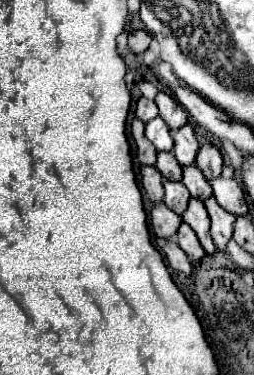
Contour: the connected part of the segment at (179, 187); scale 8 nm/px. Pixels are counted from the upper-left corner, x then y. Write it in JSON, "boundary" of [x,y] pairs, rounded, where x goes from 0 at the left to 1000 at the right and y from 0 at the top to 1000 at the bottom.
{"boundary":[[[650,483],[642,493],[650,493],[650,536],[642,536],[642,541],[650,541],[673,563],[689,563],[697,573],[720,573],[720,568],[728,568],[728,552],[736,552],[736,541],[744,541],[744,531],[752,531],[744,509],[728,504],[720,488]]]}

